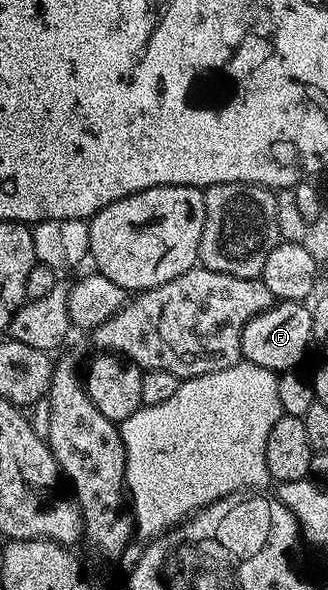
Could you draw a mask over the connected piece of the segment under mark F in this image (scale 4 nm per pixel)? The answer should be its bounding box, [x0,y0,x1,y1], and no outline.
[240,301,312,375]

